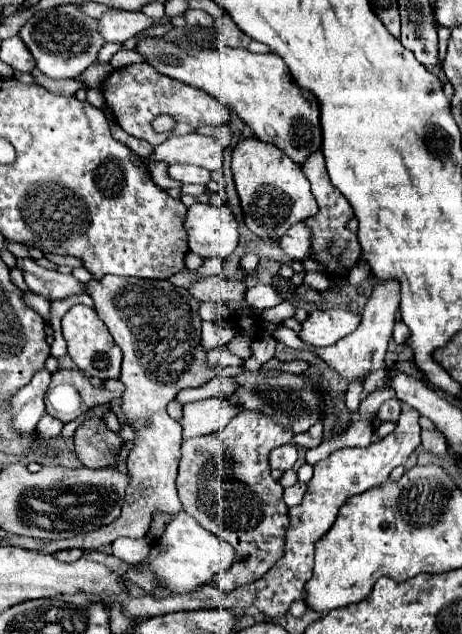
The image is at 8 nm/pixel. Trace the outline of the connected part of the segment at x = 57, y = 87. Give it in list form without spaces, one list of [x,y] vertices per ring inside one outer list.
[[[33,69],[31,75],[33,75],[33,79],[35,79],[37,85],[41,85],[41,87],[45,87],[47,91],[57,93],[57,95],[75,95],[75,93],[77,93],[79,89],[83,89],[83,87],[89,89],[89,85],[85,85],[85,83],[81,83],[81,81],[73,81],[73,79],[55,81],[55,79],[49,79],[49,77],[45,77],[39,69]]]

